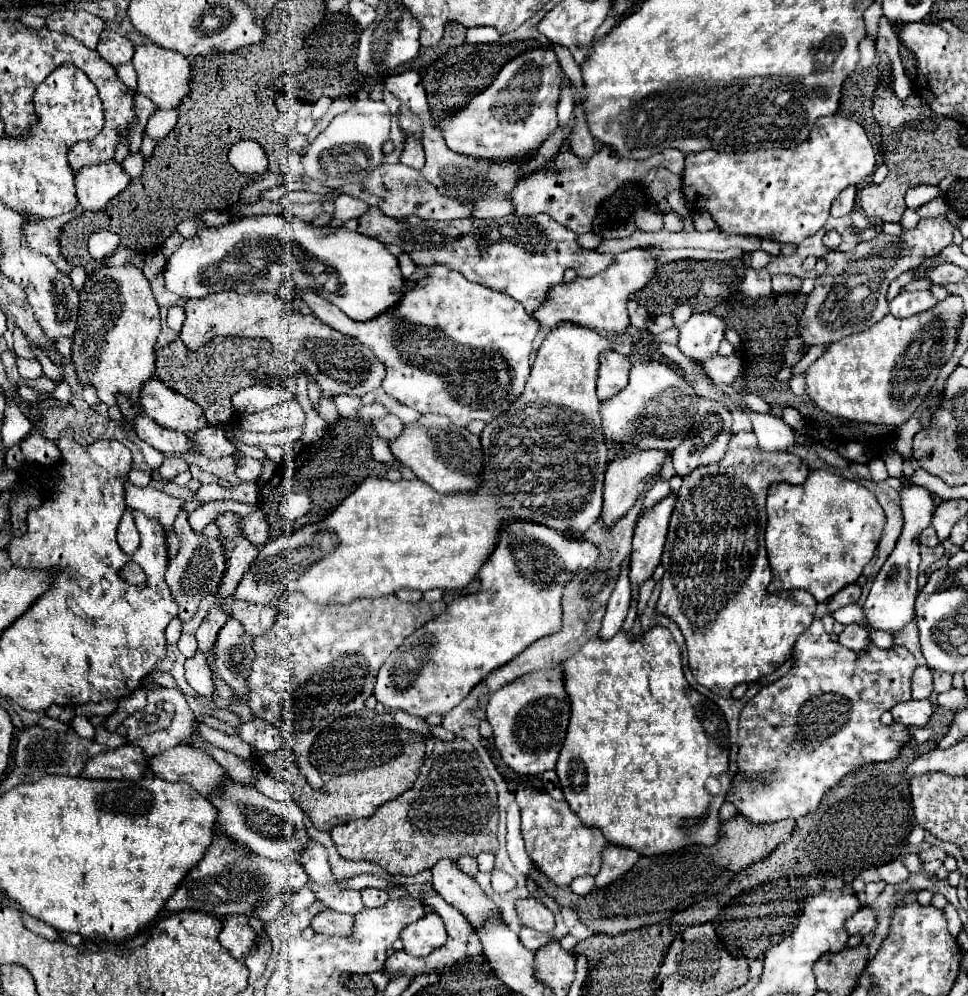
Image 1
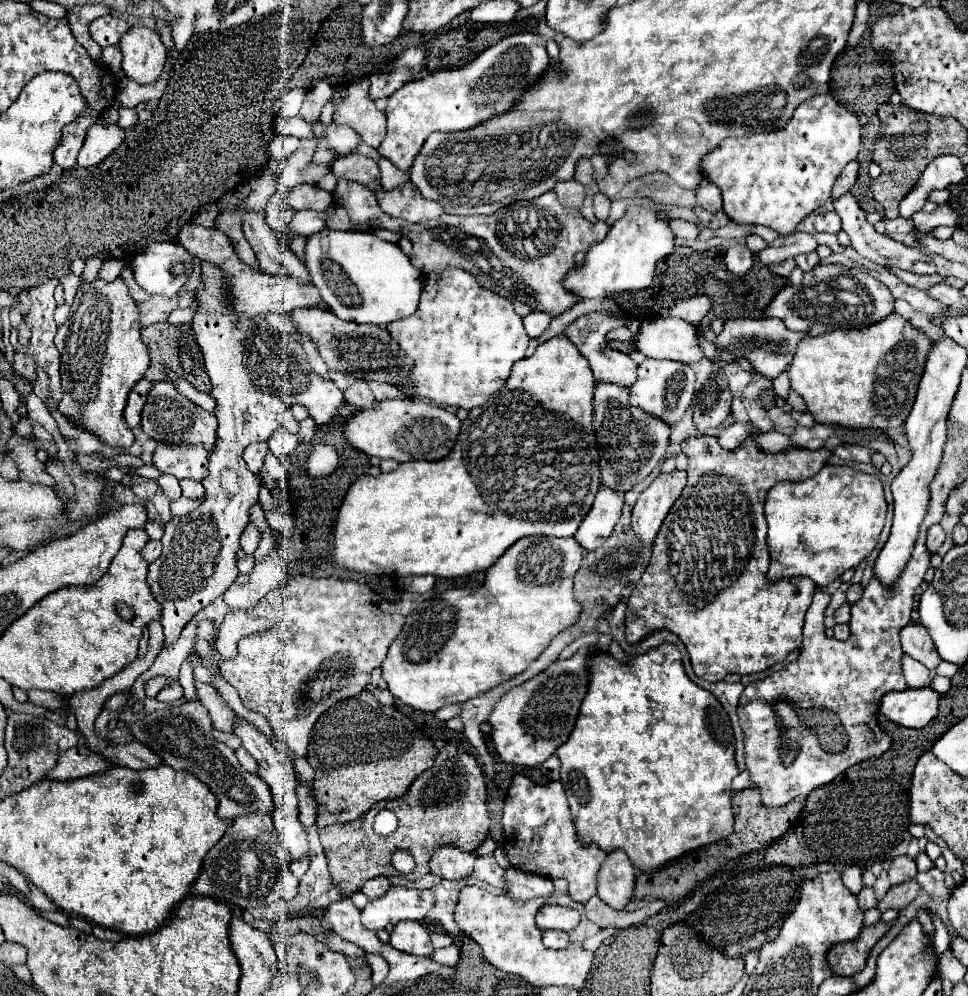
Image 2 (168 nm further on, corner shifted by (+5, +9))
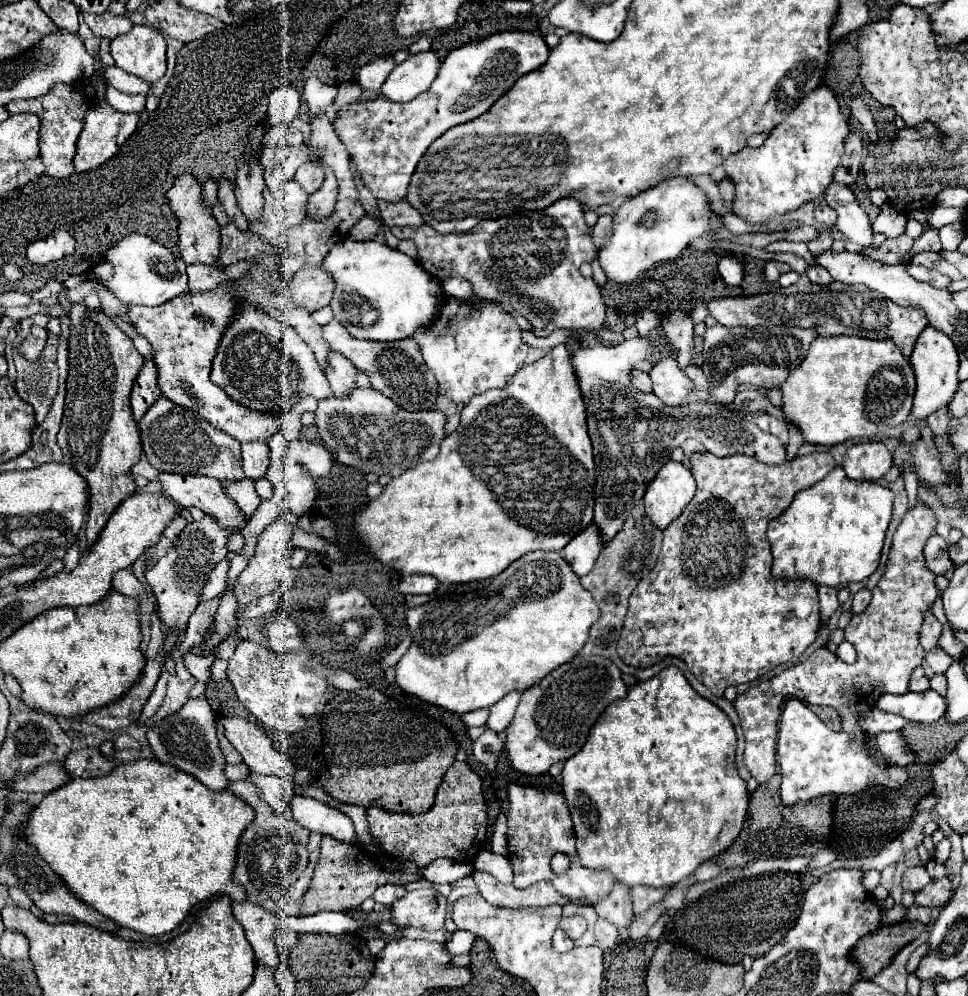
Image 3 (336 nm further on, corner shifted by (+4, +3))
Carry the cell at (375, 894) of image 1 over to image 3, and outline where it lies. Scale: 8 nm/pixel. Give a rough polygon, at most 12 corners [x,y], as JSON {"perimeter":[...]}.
{"perimeter":[[384,884],[374,892],[376,904],[390,906],[406,894],[400,884]]}

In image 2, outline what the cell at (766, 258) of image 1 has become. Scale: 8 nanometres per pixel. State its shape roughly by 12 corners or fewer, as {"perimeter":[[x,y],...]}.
{"perimeter":[[745,244],[727,248],[725,266],[739,276],[753,266]]}

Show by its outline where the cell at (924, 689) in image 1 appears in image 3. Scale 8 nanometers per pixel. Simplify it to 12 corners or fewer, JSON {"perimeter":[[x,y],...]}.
{"perimeter":[[922,666],[912,672],[910,690],[924,692],[928,690],[928,676]]}

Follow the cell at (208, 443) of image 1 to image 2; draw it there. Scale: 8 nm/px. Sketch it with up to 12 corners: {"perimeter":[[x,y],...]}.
{"perimeter":[[159,442],[153,464],[177,480],[207,476],[203,446]]}

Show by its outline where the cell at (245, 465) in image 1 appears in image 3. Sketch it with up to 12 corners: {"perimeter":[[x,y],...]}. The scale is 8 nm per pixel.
{"perimeter":[[268,442],[242,444],[242,470],[258,480],[270,464]]}

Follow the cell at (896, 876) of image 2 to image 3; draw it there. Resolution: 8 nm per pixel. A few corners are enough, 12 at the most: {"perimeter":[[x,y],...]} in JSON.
{"perimeter":[[922,866],[906,868],[902,890],[922,890],[932,878]]}

